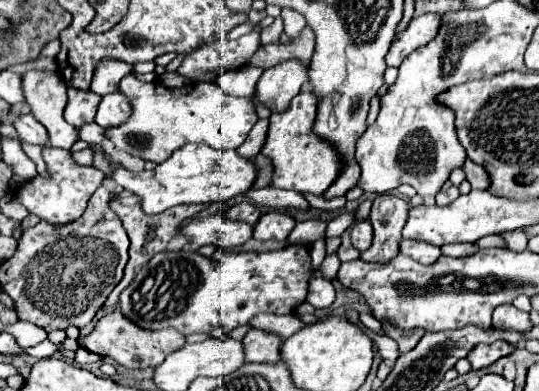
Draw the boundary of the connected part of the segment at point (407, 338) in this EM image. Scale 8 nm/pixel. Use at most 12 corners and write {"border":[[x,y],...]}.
{"border":[[389,322],[385,334],[399,344],[399,352],[409,352],[425,334],[423,328],[399,330]]}

